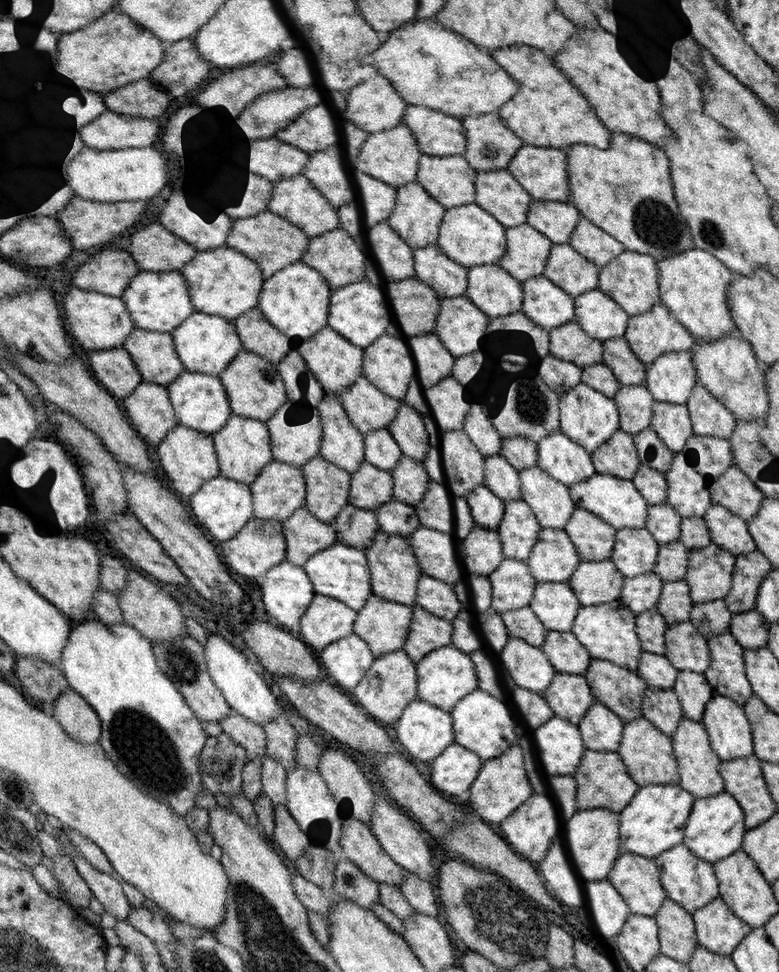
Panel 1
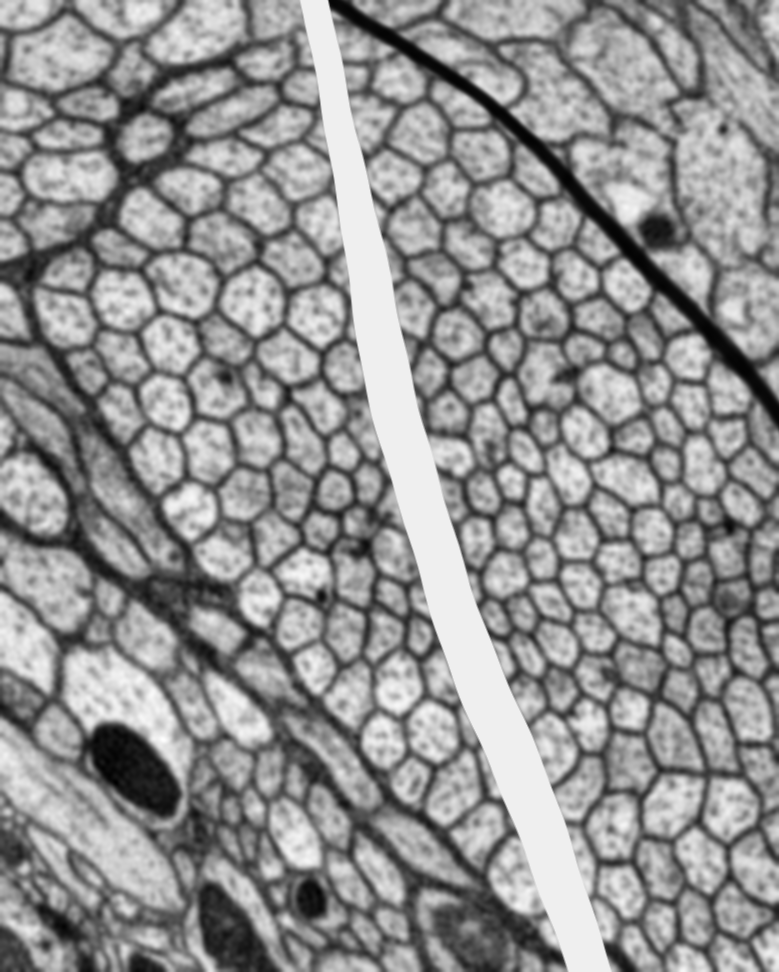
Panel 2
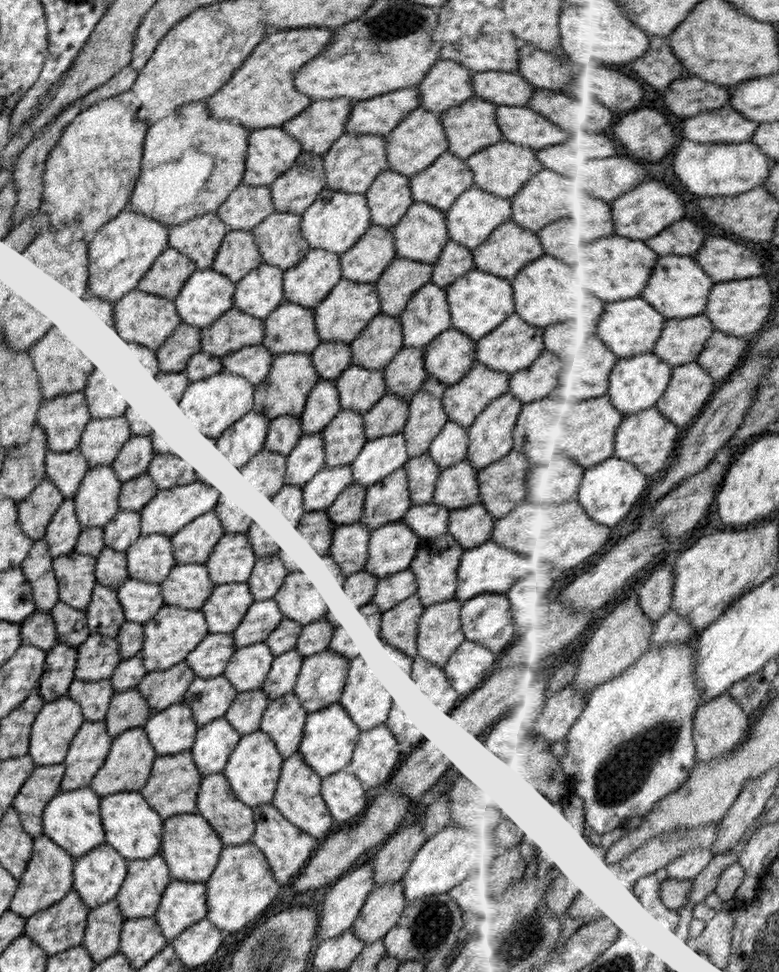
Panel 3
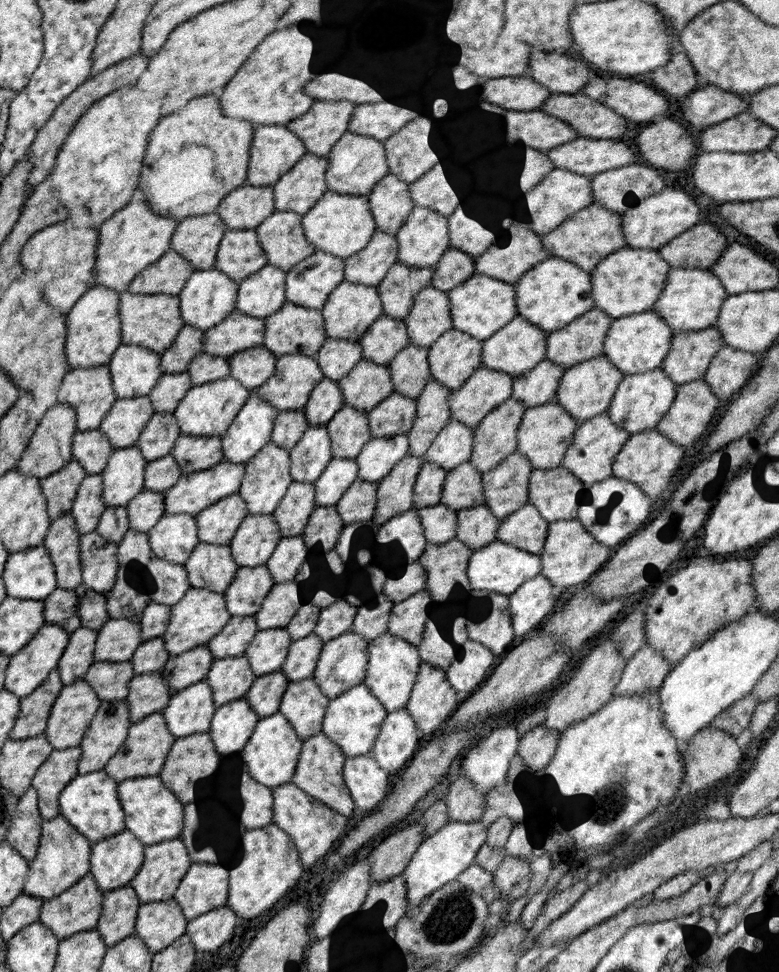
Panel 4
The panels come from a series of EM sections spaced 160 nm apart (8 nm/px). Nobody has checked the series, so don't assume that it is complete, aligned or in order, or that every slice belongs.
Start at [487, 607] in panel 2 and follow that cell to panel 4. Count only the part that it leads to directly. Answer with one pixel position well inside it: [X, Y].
[336, 620]

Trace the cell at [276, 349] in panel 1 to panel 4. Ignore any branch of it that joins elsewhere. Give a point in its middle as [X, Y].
[584, 339]

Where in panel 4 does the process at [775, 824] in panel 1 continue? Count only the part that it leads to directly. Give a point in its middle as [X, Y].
[24, 835]

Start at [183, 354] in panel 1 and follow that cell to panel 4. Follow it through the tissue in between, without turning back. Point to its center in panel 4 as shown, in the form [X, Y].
[638, 343]

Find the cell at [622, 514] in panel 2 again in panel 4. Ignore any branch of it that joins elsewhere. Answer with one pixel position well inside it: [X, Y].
[218, 524]

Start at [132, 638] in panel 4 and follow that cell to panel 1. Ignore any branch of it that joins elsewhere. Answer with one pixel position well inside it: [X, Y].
[687, 649]

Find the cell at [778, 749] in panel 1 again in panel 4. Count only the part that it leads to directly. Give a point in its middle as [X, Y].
[34, 712]

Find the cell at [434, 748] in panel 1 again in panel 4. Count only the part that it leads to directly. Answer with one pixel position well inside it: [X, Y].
[399, 737]

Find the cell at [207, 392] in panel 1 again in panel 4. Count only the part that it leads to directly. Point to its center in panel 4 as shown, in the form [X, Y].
[640, 402]

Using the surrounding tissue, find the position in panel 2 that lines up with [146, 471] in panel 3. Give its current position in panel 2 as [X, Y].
[642, 439]

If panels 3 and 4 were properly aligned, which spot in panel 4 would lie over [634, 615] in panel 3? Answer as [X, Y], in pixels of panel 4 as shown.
[622, 633]

